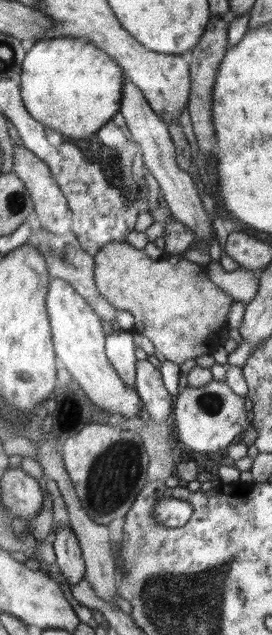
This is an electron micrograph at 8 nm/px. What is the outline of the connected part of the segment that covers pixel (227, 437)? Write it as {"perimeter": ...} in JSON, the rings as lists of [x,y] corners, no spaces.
{"perimeter":[[[213,378],[202,387],[186,386],[174,397],[174,416],[171,421],[178,430],[178,439],[184,443],[188,453],[216,453],[230,446],[237,435],[244,434],[250,424],[250,406],[246,399],[239,397],[226,382]]]}

